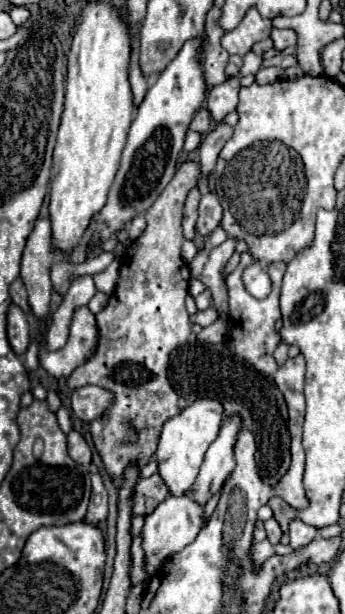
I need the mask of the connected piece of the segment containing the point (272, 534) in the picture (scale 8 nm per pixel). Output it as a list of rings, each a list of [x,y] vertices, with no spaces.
[[[270,519],[270,521],[264,523],[264,527],[266,527],[266,533],[268,533],[268,541],[270,541],[272,545],[276,545],[276,543],[280,541],[280,537],[282,537],[280,525],[276,523],[276,519]]]

